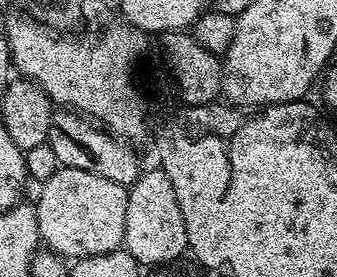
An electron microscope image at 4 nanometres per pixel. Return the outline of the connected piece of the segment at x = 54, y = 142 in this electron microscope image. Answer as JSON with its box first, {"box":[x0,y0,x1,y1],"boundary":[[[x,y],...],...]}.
{"box":[46,107,142,187],"boundary":[[[60,107],[53,112],[46,144],[54,150],[54,155],[58,155],[61,167],[69,165],[75,169],[94,171],[94,175],[102,175],[102,179],[114,179],[114,183],[125,187],[133,185],[142,172],[140,161],[136,158],[137,150],[133,146],[113,137],[99,124],[71,109]]]}

